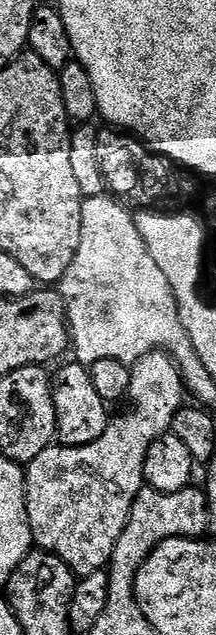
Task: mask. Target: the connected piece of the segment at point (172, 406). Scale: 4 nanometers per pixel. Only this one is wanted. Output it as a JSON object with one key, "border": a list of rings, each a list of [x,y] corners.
{"border":[[[154,352],[143,356],[132,363],[131,369],[133,375],[128,401],[133,402],[133,407],[118,418],[116,415],[103,436],[99,436],[99,440],[86,446],[48,446],[46,450],[39,452],[39,456],[35,456],[33,462],[28,463],[25,470],[25,503],[34,543],[49,554],[59,556],[59,560],[71,567],[77,578],[86,578],[91,576],[91,572],[99,572],[108,567],[115,552],[115,544],[119,544],[119,536],[123,536],[125,531],[131,508],[146,485],[147,448],[151,448],[155,440],[172,431],[173,417],[187,402],[181,370],[168,354]]]}

